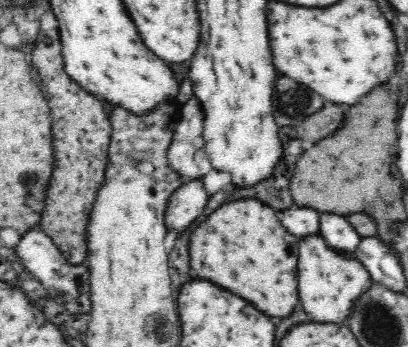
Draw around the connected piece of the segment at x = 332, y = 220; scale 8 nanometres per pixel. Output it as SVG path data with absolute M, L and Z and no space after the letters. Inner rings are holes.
M321 214L319 216L320 236L335 250L354 255L361 244L362 236L351 225L347 217L339 214Z

